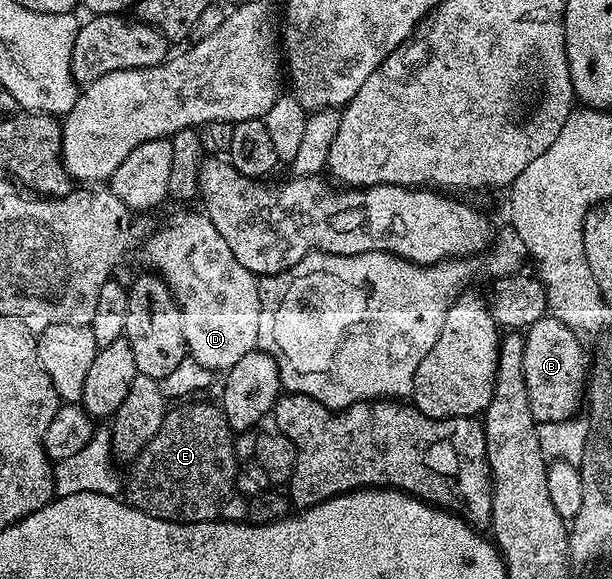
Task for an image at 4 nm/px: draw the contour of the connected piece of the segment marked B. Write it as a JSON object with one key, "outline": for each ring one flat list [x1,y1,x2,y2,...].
{"outline":[[544,317,532,327,526,328,525,341,525,389,529,393,529,405,536,424,565,421,576,414,579,402,584,402,585,392,589,387,589,351,582,347,580,336,569,329,559,319]]}

